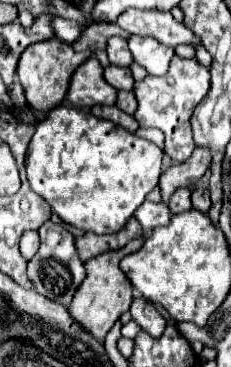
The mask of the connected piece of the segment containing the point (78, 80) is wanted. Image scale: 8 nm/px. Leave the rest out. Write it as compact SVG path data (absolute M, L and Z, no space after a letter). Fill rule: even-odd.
M92 56L76 68L70 80L66 98L76 108L92 108L96 104L112 106L116 102L116 88L106 84L100 62Z

